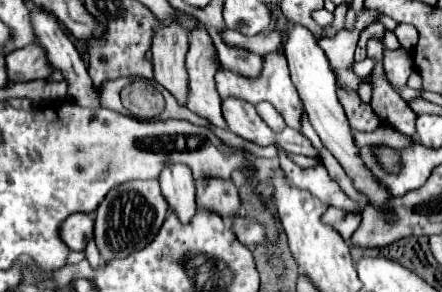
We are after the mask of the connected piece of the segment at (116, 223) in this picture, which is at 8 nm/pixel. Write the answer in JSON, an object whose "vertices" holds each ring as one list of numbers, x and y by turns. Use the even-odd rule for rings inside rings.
{"vertices":[[157,179,127,181,113,187,95,211,95,243,105,261,123,259,153,241,161,223,165,221,167,201,161,195]]}

